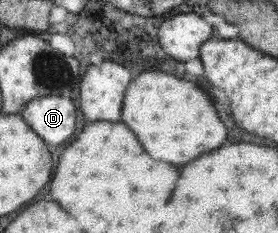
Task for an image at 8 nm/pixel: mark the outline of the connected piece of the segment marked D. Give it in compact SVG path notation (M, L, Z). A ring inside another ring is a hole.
M67 94L62 98L56 95L32 98L18 114L22 114L24 122L44 140L44 144L60 146L74 134L76 110Z

